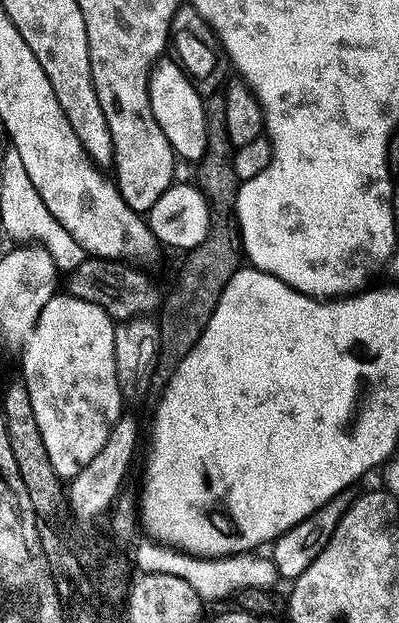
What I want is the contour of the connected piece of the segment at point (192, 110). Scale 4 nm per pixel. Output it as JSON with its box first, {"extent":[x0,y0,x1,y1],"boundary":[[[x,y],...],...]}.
{"extent":[149,58,207,162],"boundary":[[[164,58],[155,65],[149,82],[149,102],[153,106],[153,118],[157,118],[157,126],[161,126],[161,134],[169,138],[169,146],[173,146],[176,157],[180,161],[198,162],[205,158],[207,149],[207,109],[204,97],[197,94],[190,76],[183,71],[182,64],[174,59]]]}

